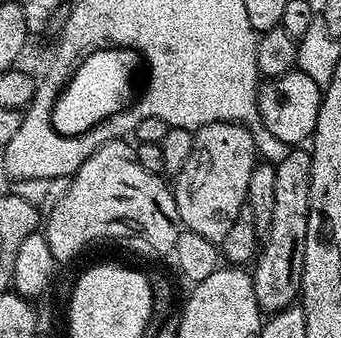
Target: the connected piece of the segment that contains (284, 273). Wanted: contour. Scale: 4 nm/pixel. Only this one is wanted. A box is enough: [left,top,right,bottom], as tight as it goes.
[252,147,312,314]

